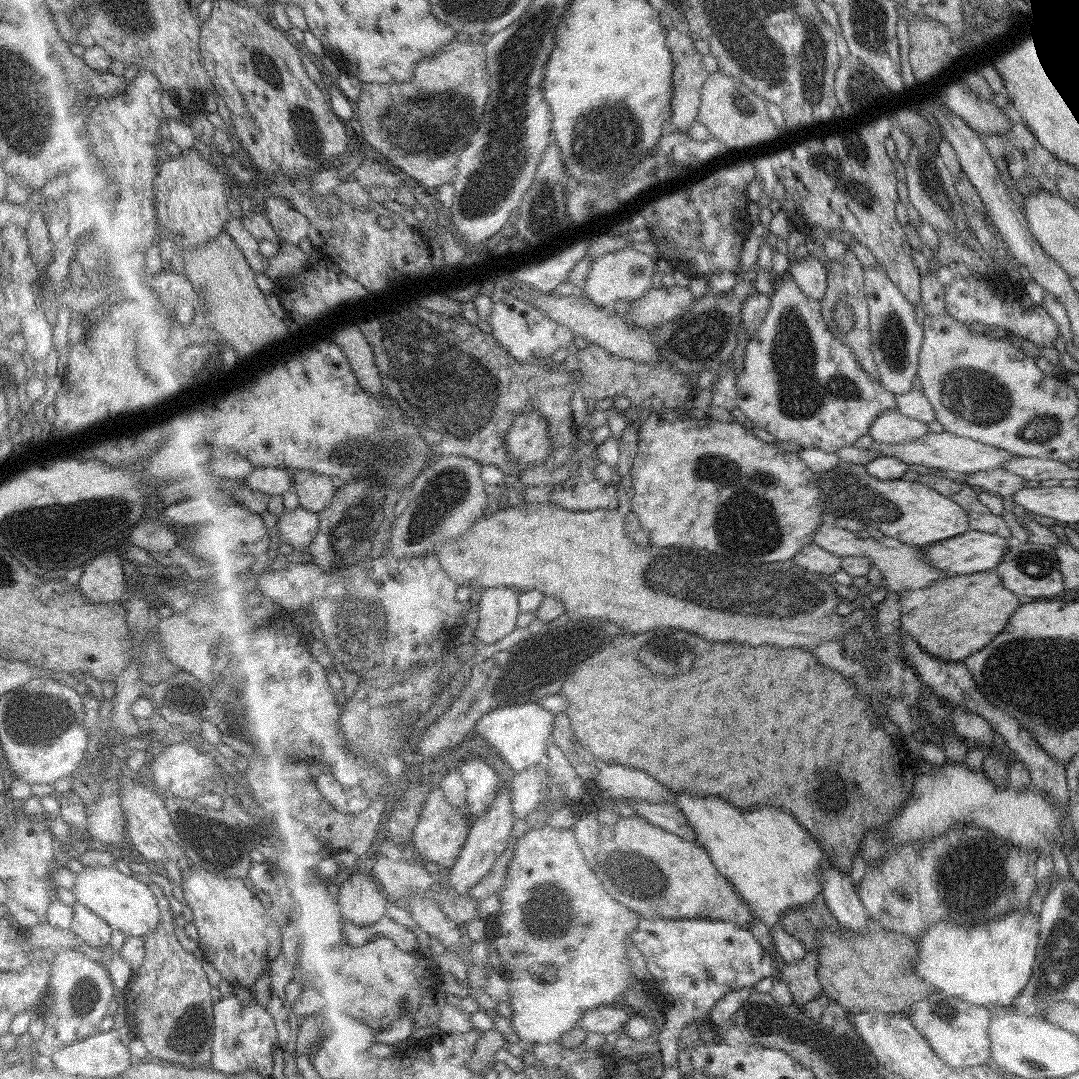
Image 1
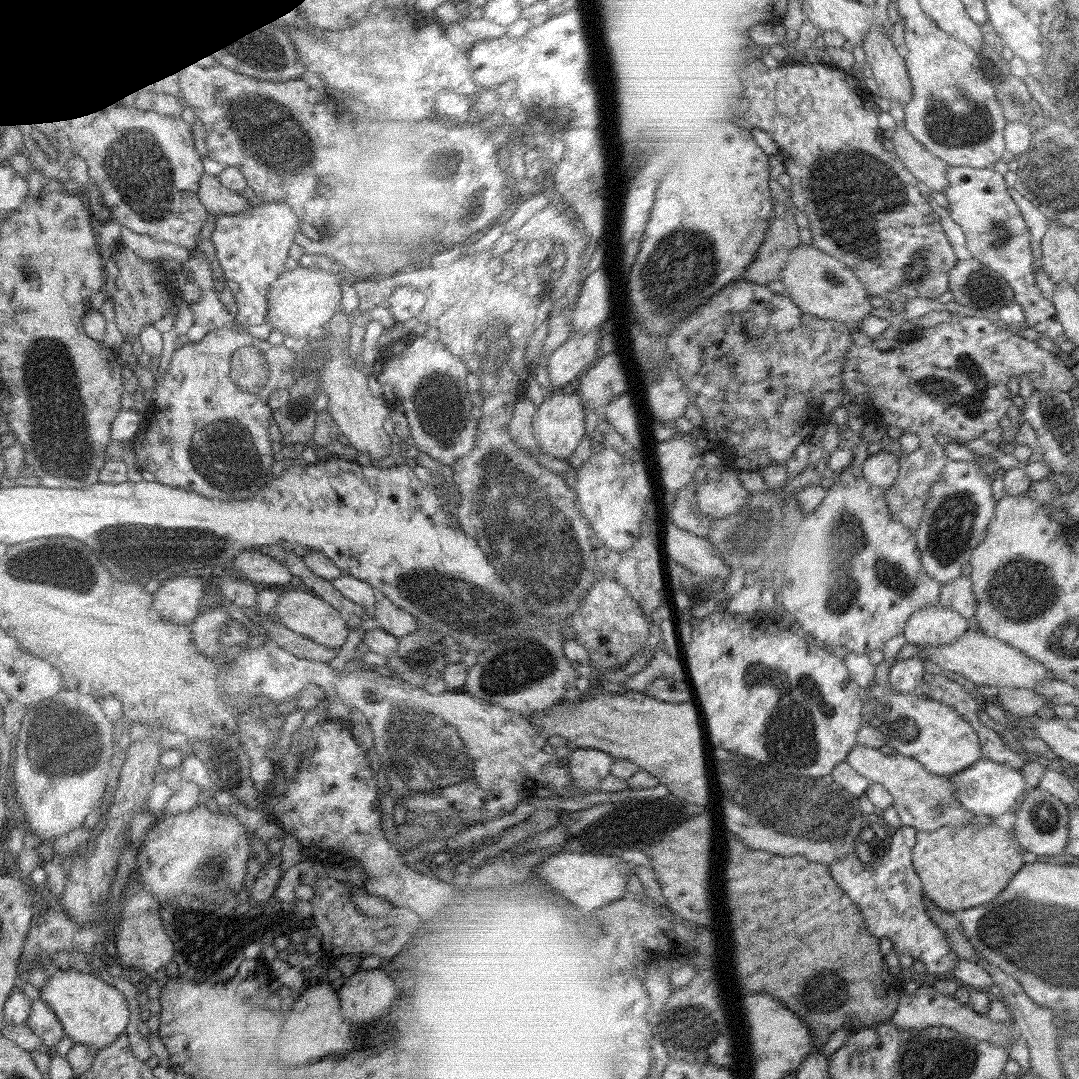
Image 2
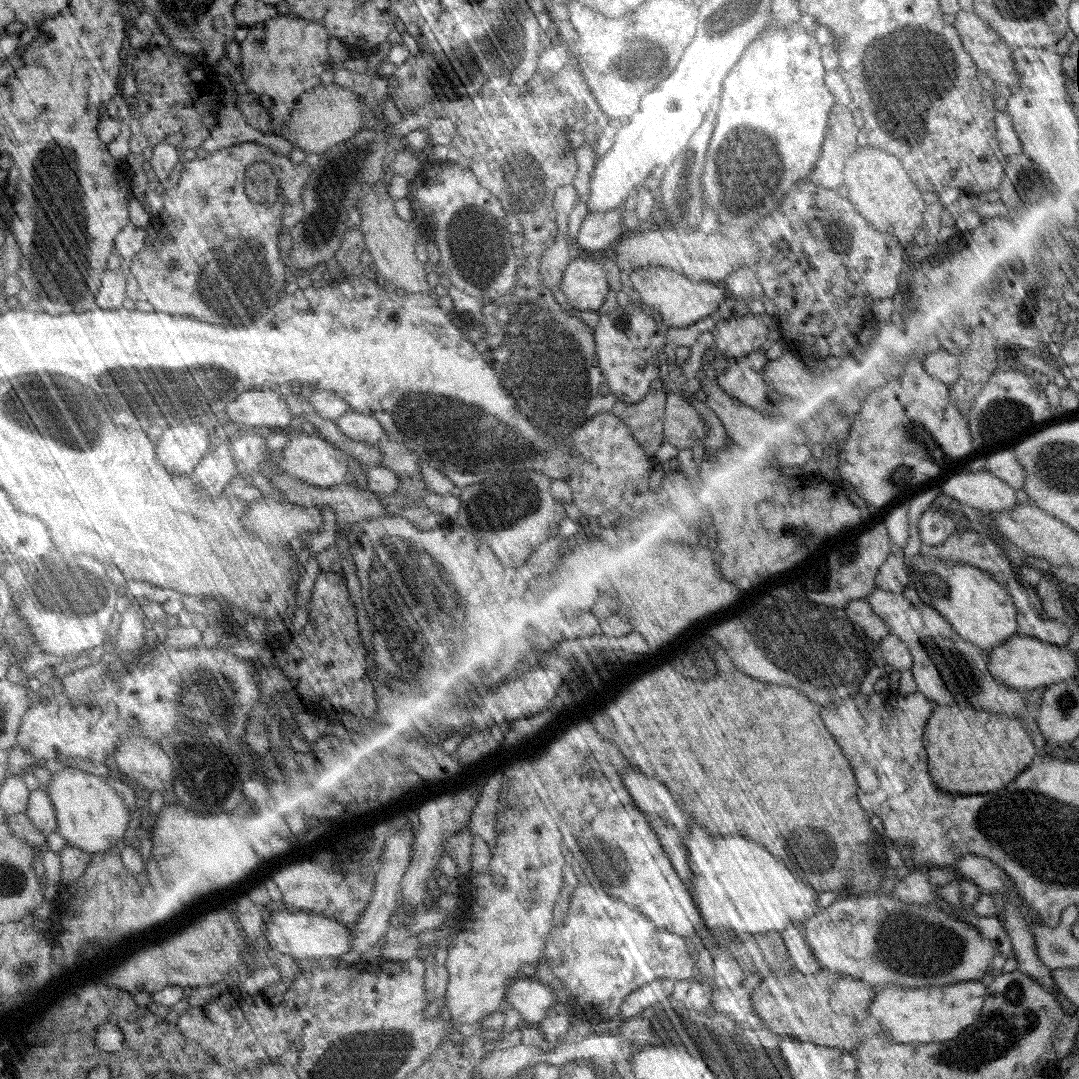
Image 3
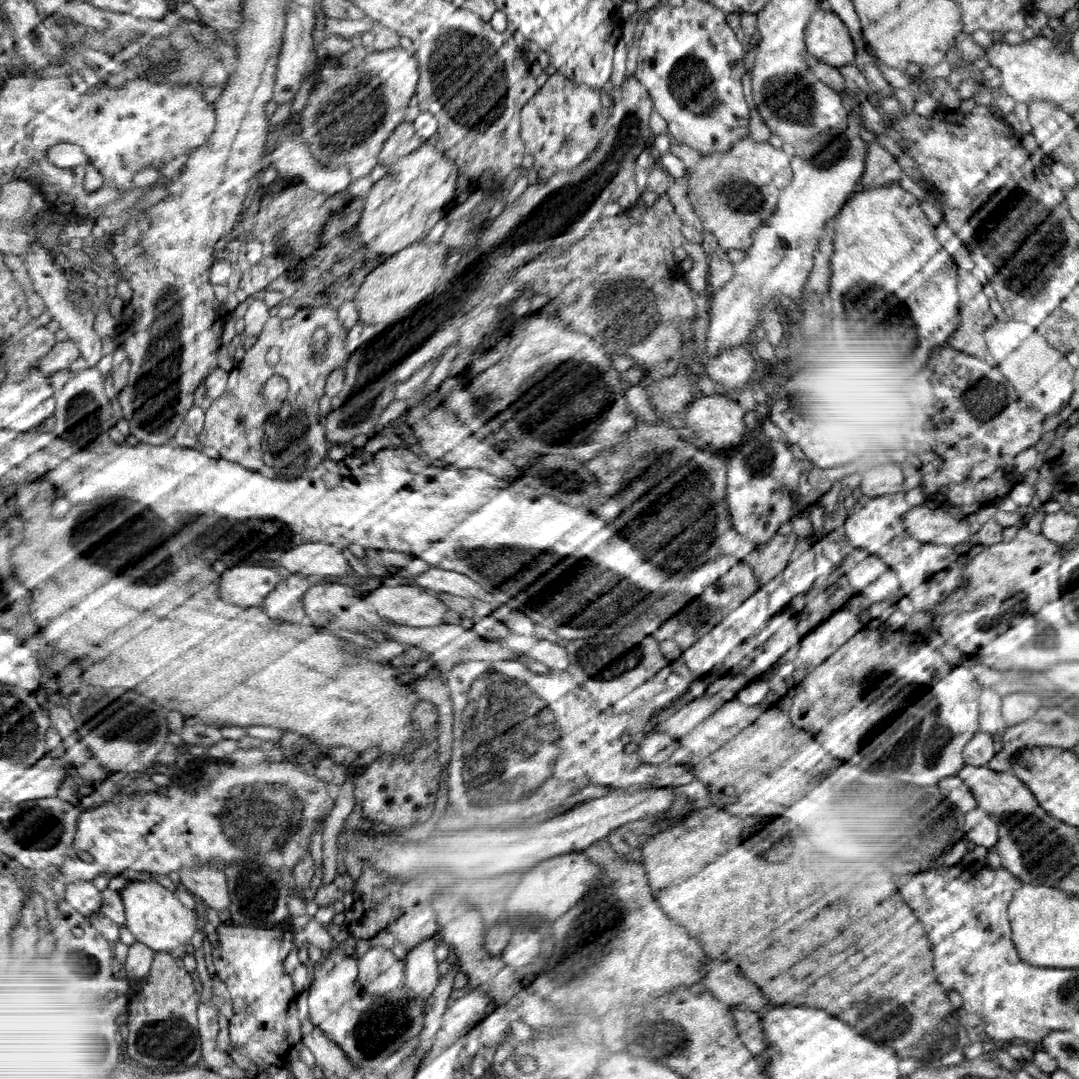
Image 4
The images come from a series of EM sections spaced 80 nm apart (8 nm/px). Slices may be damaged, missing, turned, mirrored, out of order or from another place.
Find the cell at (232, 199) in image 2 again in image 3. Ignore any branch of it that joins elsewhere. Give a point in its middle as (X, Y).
(251, 11)

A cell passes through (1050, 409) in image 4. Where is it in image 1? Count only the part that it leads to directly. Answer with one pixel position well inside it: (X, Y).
(727, 109)

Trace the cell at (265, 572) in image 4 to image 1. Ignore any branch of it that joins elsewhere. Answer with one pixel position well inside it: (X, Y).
(104, 582)

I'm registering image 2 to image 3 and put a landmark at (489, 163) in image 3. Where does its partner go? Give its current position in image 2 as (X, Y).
(453, 328)

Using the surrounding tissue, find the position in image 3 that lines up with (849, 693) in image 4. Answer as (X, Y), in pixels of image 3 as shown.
(774, 545)

